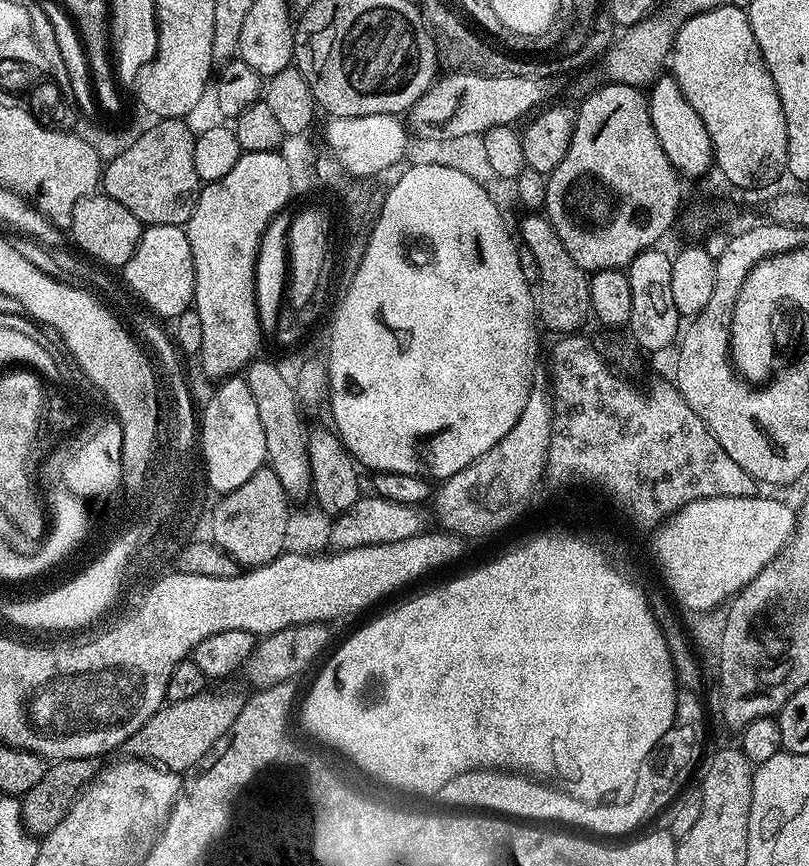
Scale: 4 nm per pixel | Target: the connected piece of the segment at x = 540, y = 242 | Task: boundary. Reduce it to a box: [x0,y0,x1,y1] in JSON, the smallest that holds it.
[518,214,592,334]

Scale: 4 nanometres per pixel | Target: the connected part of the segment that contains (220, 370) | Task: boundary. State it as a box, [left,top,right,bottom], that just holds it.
[186,151,293,377]

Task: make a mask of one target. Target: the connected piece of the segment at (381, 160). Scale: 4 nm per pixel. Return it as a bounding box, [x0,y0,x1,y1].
[324,115,410,178]

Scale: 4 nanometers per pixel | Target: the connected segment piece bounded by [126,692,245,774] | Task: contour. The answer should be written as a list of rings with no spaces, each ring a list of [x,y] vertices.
[[[224,692],[221,696],[201,694],[186,698],[186,702],[168,702],[129,738],[127,751],[136,758],[159,764],[170,772],[187,773],[195,769],[210,749],[234,726],[234,718],[242,710],[245,697]]]

